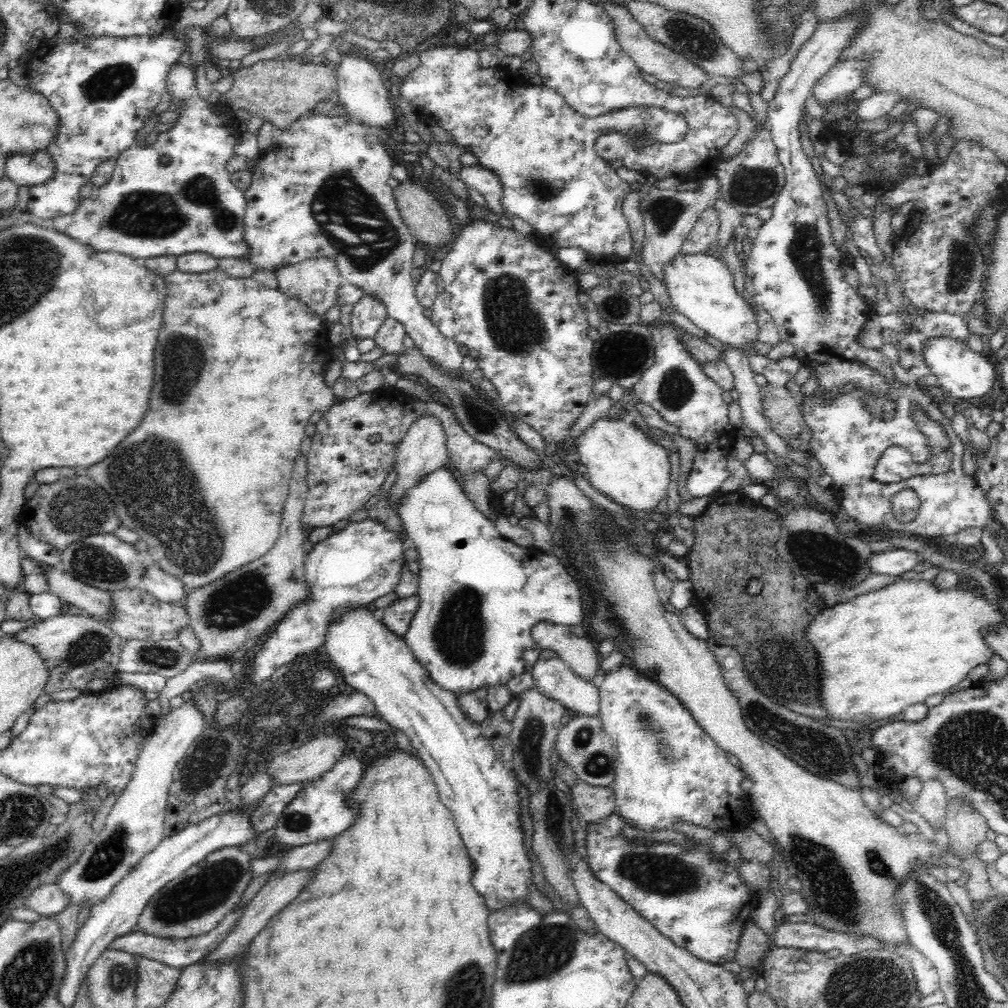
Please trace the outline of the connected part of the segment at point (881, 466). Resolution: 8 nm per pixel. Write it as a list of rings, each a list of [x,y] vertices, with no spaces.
[[[890,446],[876,464],[873,477],[878,482],[892,484],[918,475],[918,470],[920,465],[914,462],[906,449]]]

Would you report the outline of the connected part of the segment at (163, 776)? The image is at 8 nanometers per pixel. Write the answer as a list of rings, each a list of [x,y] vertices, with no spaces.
[[[187,697],[179,708],[155,718],[146,746],[140,750],[134,764],[132,780],[126,784],[124,792],[117,797],[116,804],[106,816],[102,832],[99,832],[82,851],[75,864],[71,865],[56,882],[57,886],[71,897],[70,906],[83,904],[89,910],[110,896],[114,886],[138,866],[146,853],[152,852],[164,838],[163,826],[169,797],[168,791],[173,781],[173,772],[178,761],[183,760],[189,746],[207,725],[202,711]]]

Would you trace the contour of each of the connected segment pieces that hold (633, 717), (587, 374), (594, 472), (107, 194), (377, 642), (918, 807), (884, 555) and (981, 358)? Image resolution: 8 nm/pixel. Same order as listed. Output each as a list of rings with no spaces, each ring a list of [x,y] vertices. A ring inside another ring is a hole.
[[[625,663],[600,676],[597,680],[600,708],[597,714],[600,717],[602,728],[605,733],[612,739],[612,752],[614,757],[614,782],[612,782],[612,789],[614,791],[614,802],[617,806],[617,812],[620,816],[628,821],[628,825],[633,828],[639,828],[646,832],[654,832],[654,830],[664,830],[664,828],[671,828],[675,822],[684,821],[687,823],[695,824],[696,826],[704,826],[712,830],[729,829],[738,830],[744,827],[749,827],[752,818],[752,810],[749,808],[748,800],[746,799],[747,793],[740,788],[740,783],[746,777],[744,772],[736,765],[732,765],[726,757],[726,751],[722,750],[718,743],[704,732],[704,729],[694,722],[692,713],[682,705],[682,701],[678,697],[672,695],[668,689],[656,681],[652,681],[650,677],[640,673],[638,670],[631,668]]]
[[[472,219],[459,230],[450,251],[441,260],[441,268],[437,272],[438,294],[433,300],[431,307],[431,320],[440,329],[442,335],[462,346],[468,348],[468,356],[477,360],[477,367],[483,372],[483,376],[491,380],[498,391],[500,403],[504,407],[505,415],[513,416],[521,422],[528,424],[536,430],[545,444],[557,446],[570,435],[571,427],[579,420],[587,403],[591,400],[594,387],[594,376],[592,370],[591,353],[594,341],[588,337],[588,321],[586,313],[578,300],[581,287],[578,285],[576,270],[568,268],[561,263],[556,256],[551,255],[533,240],[528,240],[518,231],[502,227],[498,222],[484,221],[483,219]]]
[[[629,414],[625,419],[618,417],[614,418],[614,420],[611,420],[609,416],[604,416],[604,418],[600,418],[600,420],[596,420],[594,424],[590,424],[590,426],[584,430],[584,434],[580,434],[580,438],[576,439],[575,445],[576,452],[580,455],[580,462],[588,469],[587,478],[589,483],[598,490],[598,492],[602,492],[602,494],[605,494],[608,498],[614,500],[614,502],[622,505],[624,508],[629,509],[632,512],[636,512],[637,510],[650,512],[651,510],[654,510],[657,505],[660,506],[658,503],[667,494],[671,471],[669,450],[666,450],[666,448],[660,446],[658,442],[650,439],[649,428],[638,425],[638,418],[634,414]]]
[[[176,61],[169,70],[166,89],[172,95],[172,103],[183,101],[180,116],[172,128],[161,132],[153,145],[139,147],[135,144],[117,156],[111,179],[102,188],[94,188],[88,198],[82,198],[70,214],[55,216],[50,227],[92,246],[98,252],[116,252],[131,256],[139,262],[156,256],[180,256],[190,253],[206,253],[218,258],[243,259],[248,254],[244,239],[244,214],[246,197],[230,180],[226,162],[234,156],[234,145],[242,132],[236,130],[222,116],[216,114],[214,103],[198,95],[196,76],[192,69]]]
[[[362,605],[344,611],[325,634],[323,646],[334,666],[342,672],[344,680],[356,691],[363,692],[375,704],[380,718],[402,731],[408,738],[418,758],[432,775],[438,798],[450,809],[460,838],[470,855],[475,869],[471,879],[474,889],[485,899],[487,908],[500,910],[510,902],[529,900],[528,886],[532,884],[532,865],[527,857],[523,830],[520,824],[520,803],[517,780],[505,767],[495,751],[495,746],[482,733],[479,723],[470,722],[457,703],[457,695],[440,688],[422,669],[403,637],[394,634],[384,621],[374,615],[373,605]]]
[[[936,779],[924,781],[922,790],[912,803],[914,810],[920,813],[934,830],[944,828],[947,800],[946,791],[940,781]]]
[[[892,549],[873,553],[868,558],[870,574],[876,573],[894,576],[901,576],[904,572],[912,570],[920,562],[918,554],[907,549]]]
[[[930,338],[924,342],[922,352],[930,372],[937,378],[937,386],[951,397],[968,400],[983,397],[993,390],[996,382],[996,368],[990,355],[975,352],[966,342],[953,338]]]

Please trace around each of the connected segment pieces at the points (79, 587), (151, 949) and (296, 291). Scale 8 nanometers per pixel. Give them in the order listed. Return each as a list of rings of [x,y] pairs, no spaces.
[[[38,563],[37,570],[46,575],[48,588],[65,606],[76,606],[86,610],[90,616],[101,622],[112,618],[112,597],[108,591],[94,588],[66,574],[59,566]]]
[[[235,910],[226,915],[223,920],[218,923],[218,926],[207,934],[191,937],[188,939],[162,939],[152,935],[146,935],[142,931],[133,930],[125,936],[120,936],[111,946],[106,949],[106,952],[122,950],[132,955],[140,955],[165,965],[182,970],[183,967],[189,964],[198,963],[206,954],[219,948],[219,945],[234,931],[238,920],[242,918],[243,910]]]
[[[314,257],[302,262],[278,268],[275,271],[278,281],[278,290],[286,296],[296,298],[306,303],[309,309],[322,320],[326,319],[326,312],[334,306],[338,298],[338,288],[344,282],[340,271],[334,263],[334,259],[326,257]]]

